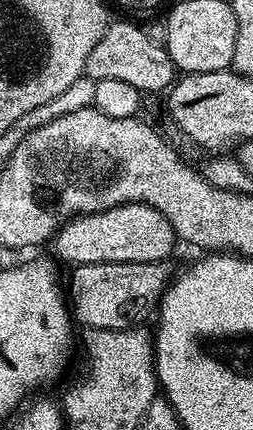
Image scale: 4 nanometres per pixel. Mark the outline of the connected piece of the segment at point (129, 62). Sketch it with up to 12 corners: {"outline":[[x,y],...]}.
{"outline":[[112,22],[83,75],[129,82],[141,93],[176,82],[162,42]]}

